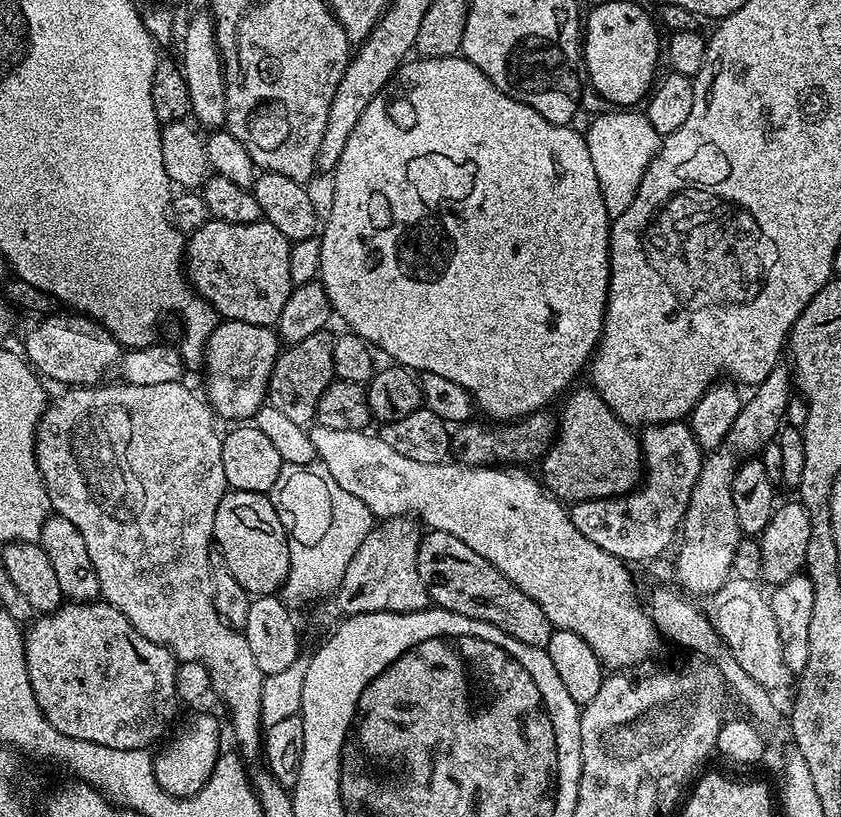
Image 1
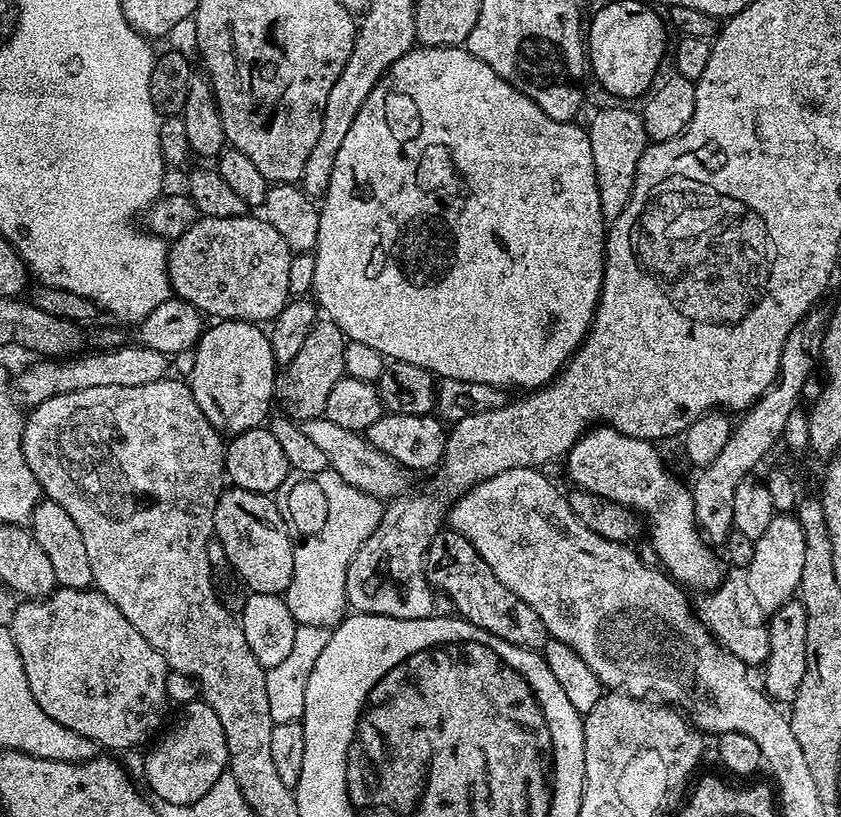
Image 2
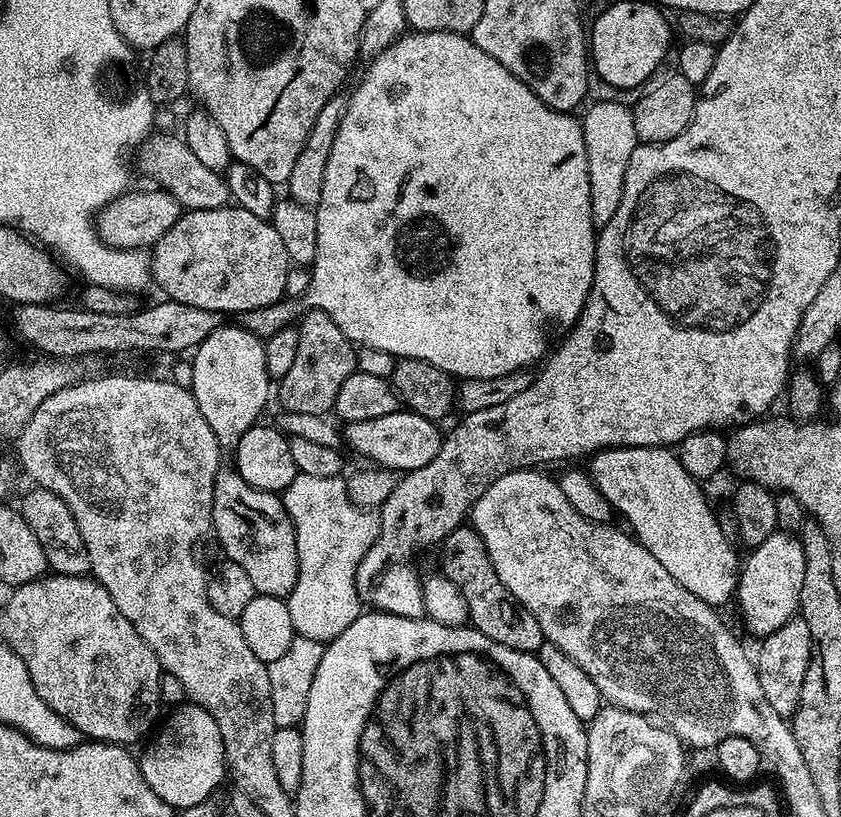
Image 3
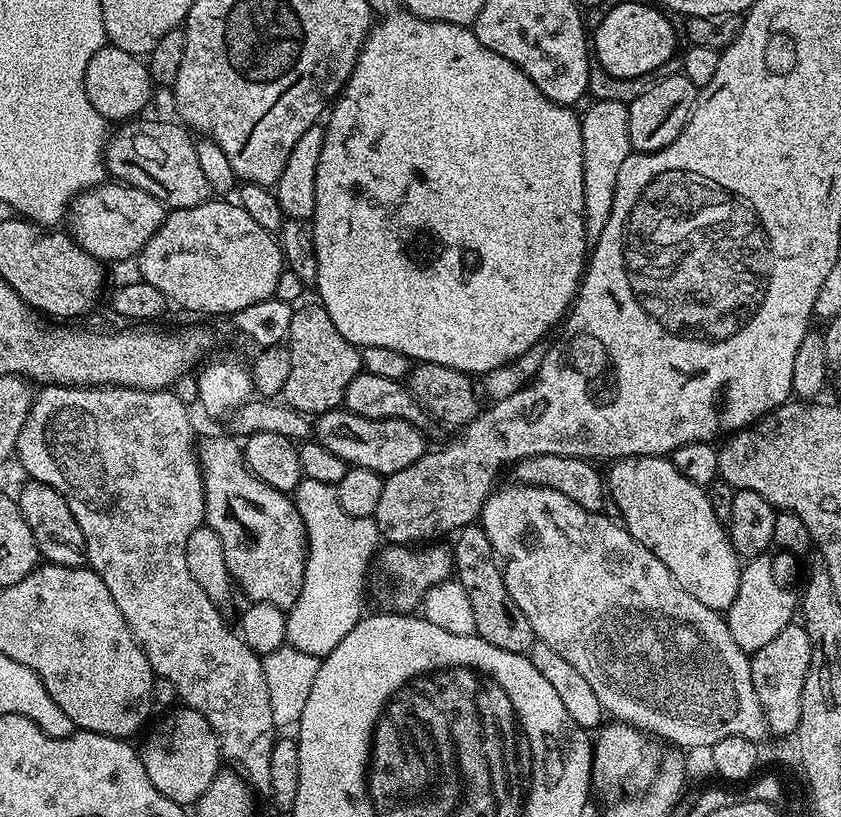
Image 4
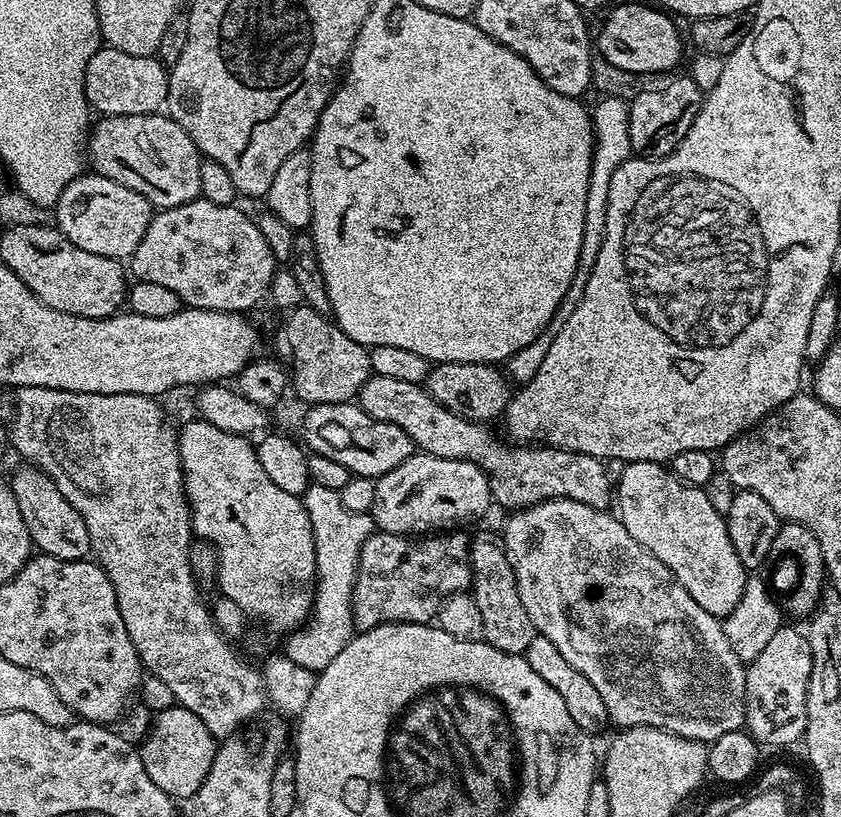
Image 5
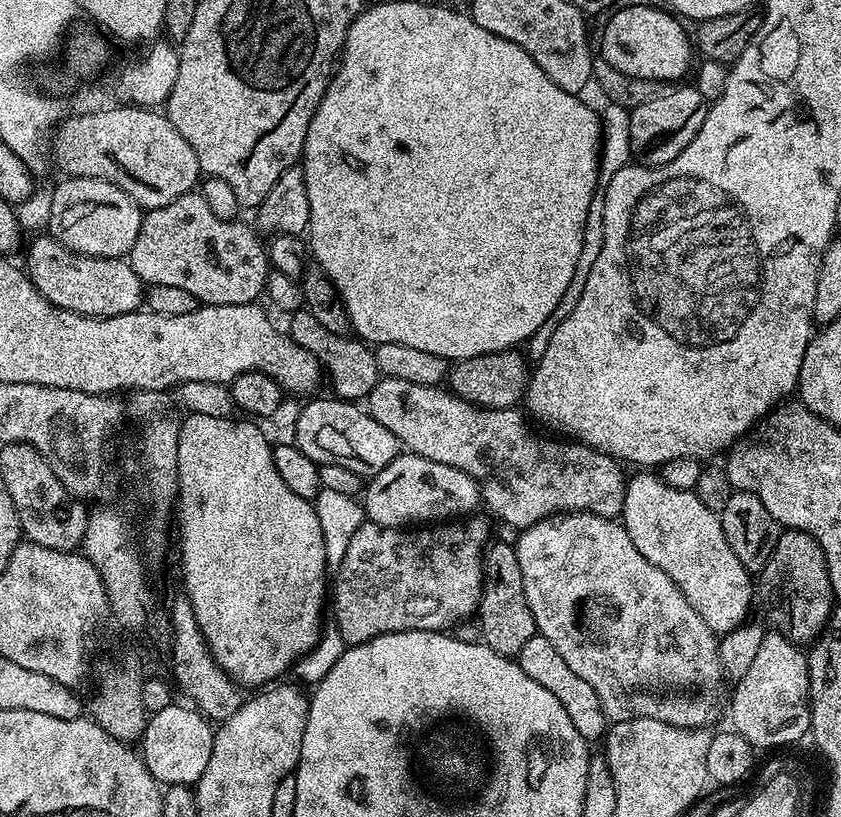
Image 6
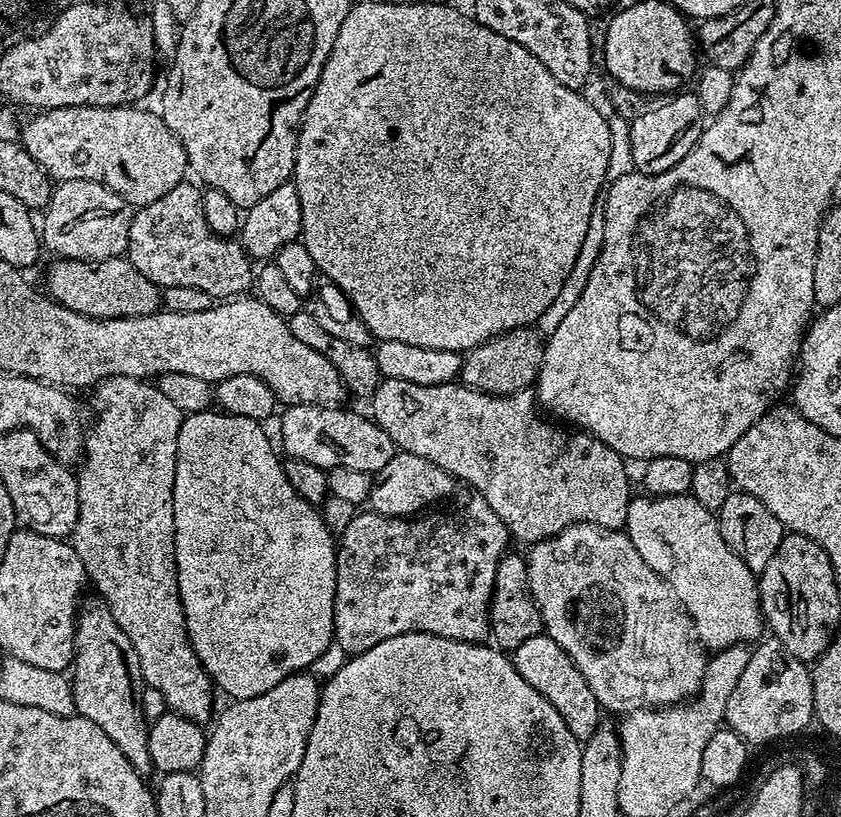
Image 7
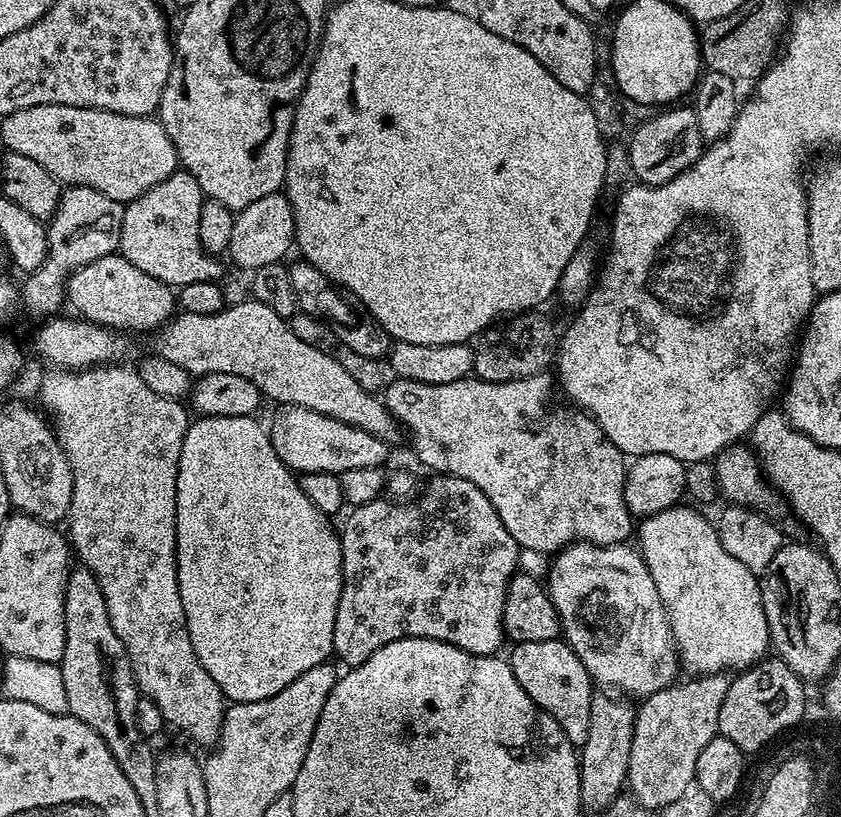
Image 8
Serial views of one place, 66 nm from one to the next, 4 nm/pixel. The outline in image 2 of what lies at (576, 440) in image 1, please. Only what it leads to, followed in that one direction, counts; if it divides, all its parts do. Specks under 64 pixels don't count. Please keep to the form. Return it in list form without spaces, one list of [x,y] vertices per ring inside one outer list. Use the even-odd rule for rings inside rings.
[[[596,426],[585,432],[568,451],[568,476],[579,491],[625,504],[643,517],[647,524],[646,536],[648,532],[663,571],[685,589],[700,588],[701,593],[710,592],[719,588],[724,580],[725,565],[723,568],[719,558],[711,552],[713,549],[696,522],[691,487],[668,472],[656,448],[659,447],[651,440],[630,438],[613,428]]]

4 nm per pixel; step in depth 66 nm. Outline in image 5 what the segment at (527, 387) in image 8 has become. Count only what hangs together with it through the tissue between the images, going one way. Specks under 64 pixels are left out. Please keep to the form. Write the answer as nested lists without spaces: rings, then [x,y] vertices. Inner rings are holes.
[[[373,374],[362,386],[358,403],[370,418],[378,418],[382,422],[390,422],[401,430],[410,434],[413,445],[419,451],[428,452],[438,458],[454,458],[455,460],[469,460],[480,467],[488,475],[488,485],[492,491],[493,501],[497,505],[508,508],[507,510],[519,510],[529,508],[531,504],[541,504],[543,500],[577,500],[586,506],[607,509],[610,504],[610,480],[608,484],[608,472],[605,461],[597,456],[582,454],[581,452],[567,452],[565,448],[553,448],[551,446],[513,446],[511,443],[499,444],[496,436],[491,432],[489,425],[484,422],[467,420],[442,406],[421,385],[402,382],[399,378],[382,378]]]

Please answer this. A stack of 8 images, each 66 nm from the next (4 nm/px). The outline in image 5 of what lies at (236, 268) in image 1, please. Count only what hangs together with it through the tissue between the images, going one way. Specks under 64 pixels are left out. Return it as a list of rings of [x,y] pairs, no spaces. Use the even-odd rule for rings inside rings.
[[[203,198],[159,209],[150,226],[146,226],[146,234],[142,234],[142,242],[138,242],[138,250],[134,250],[130,257],[130,272],[136,280],[155,282],[157,286],[166,286],[166,290],[174,290],[181,305],[215,312],[244,314],[249,311],[247,308],[255,309],[255,304],[269,295],[272,276],[277,270],[278,262],[251,215],[248,217],[240,206],[215,204]]]

